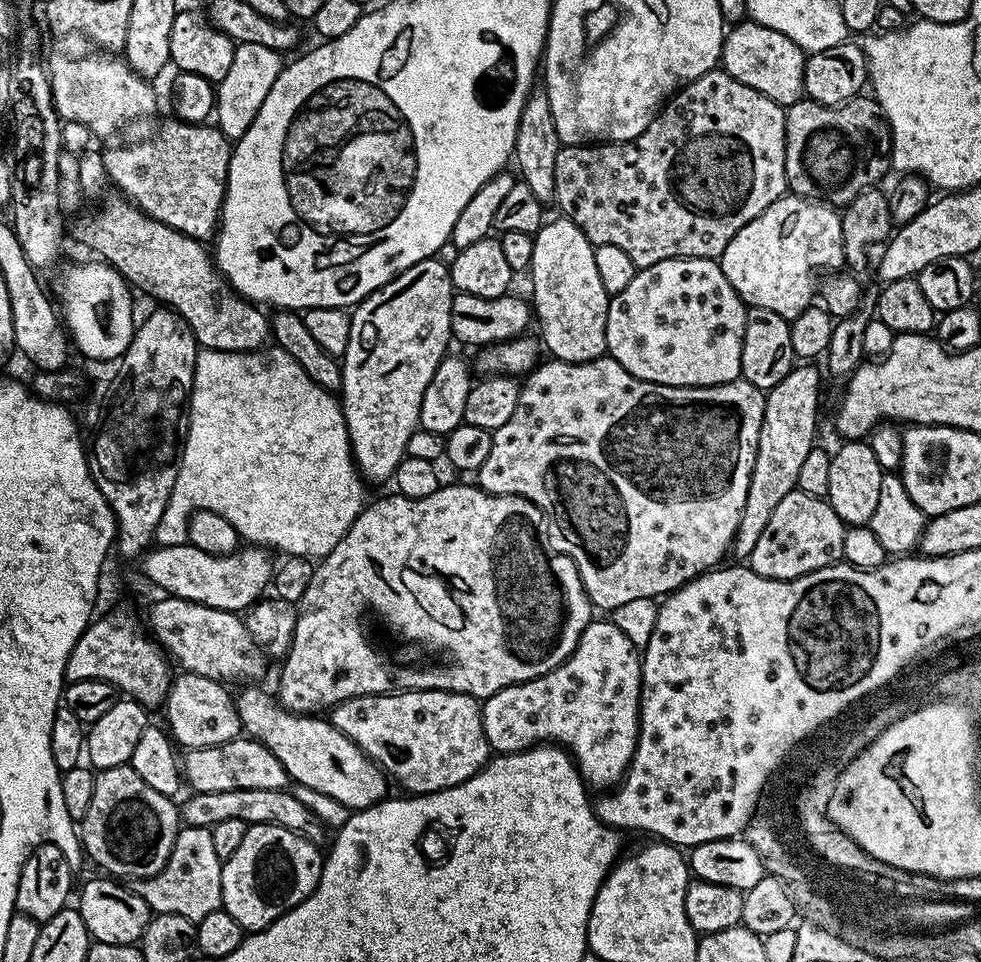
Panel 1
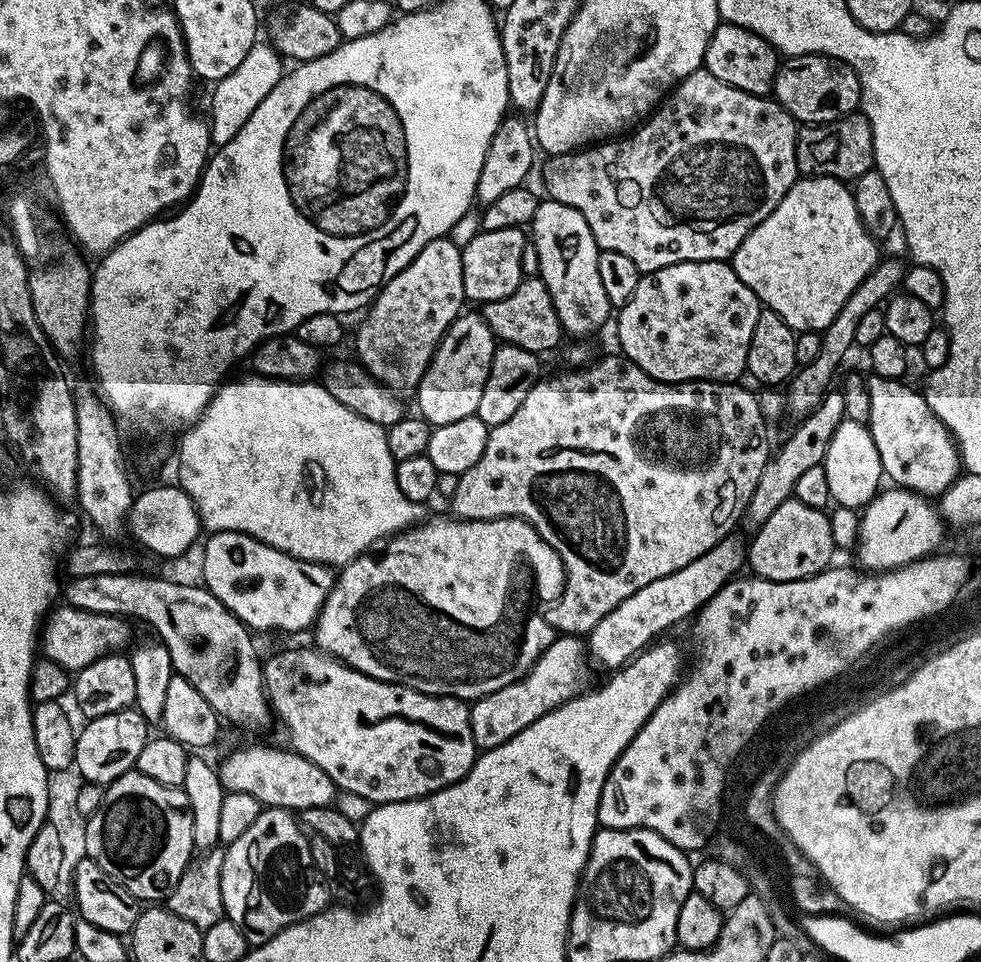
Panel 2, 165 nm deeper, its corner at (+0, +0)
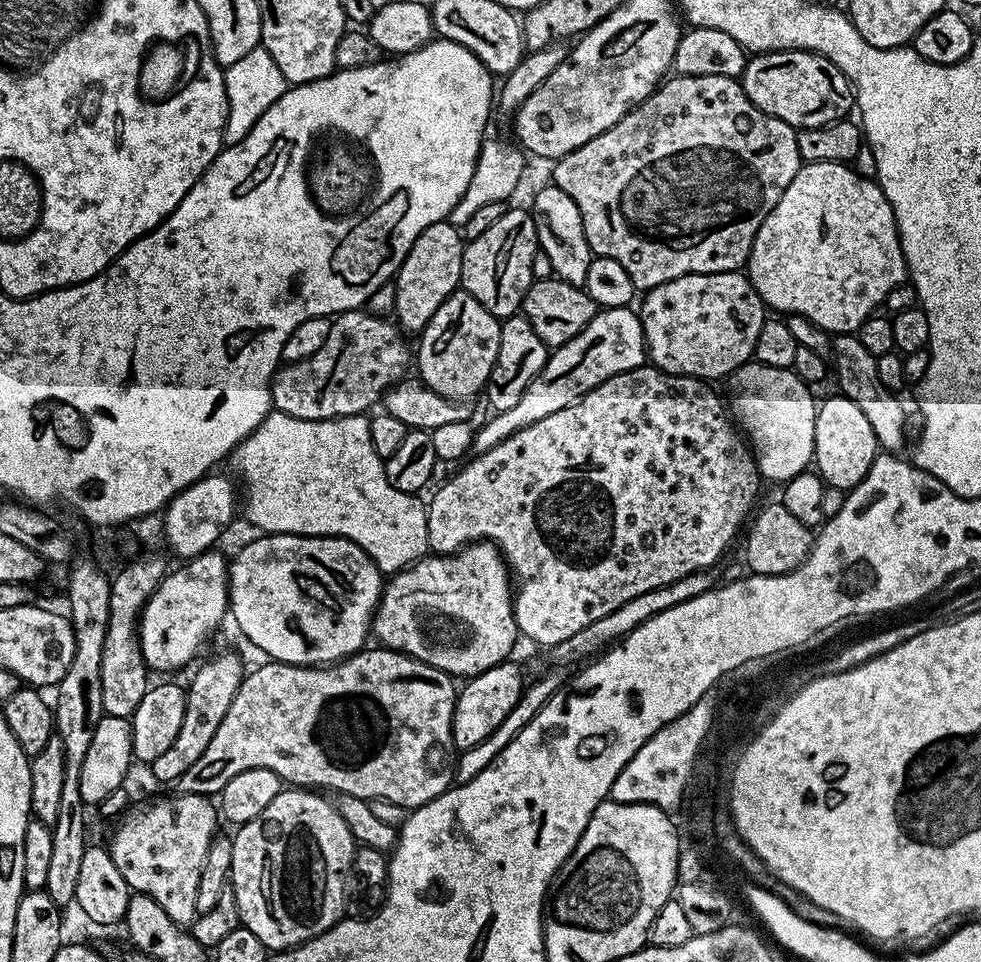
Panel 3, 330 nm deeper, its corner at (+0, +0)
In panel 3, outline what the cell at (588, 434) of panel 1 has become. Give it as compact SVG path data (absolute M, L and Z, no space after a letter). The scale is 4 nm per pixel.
M655 366L626 370L602 382L570 406L558 410L558 414L549 414L547 418L542 418L542 422L534 422L534 426L526 426L498 442L498 446L473 455L473 460L461 472L454 473L433 494L432 501L427 501L429 549L436 554L447 554L459 552L468 544L480 541L495 544L503 552L504 563L514 577L512 609L516 631L523 639L525 636L541 644L544 650L572 638L578 630L606 617L640 594L678 582L695 571L719 565L720 555L731 546L740 523L749 519L748 510L756 500L756 491L762 485L762 477L756 471L756 462L745 437L726 415L725 401L721 397L719 400L708 388L711 387L705 381L694 376L671 376L669 372L662 372Z

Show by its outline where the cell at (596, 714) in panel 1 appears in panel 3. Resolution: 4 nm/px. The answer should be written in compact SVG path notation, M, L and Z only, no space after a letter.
M505 662L486 670L482 674L471 677L465 688L461 687L456 693L454 718L452 719L452 740L457 749L463 750L482 742L494 730L498 730L502 718L514 710L514 706L524 693L526 679L520 673L520 668L513 662Z

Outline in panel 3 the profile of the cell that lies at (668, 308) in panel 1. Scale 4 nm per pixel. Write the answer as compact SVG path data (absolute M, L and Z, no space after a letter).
M739 271L686 274L682 278L662 282L662 286L647 289L643 296L638 315L644 331L646 356L660 371L669 372L671 376L694 376L698 380L713 382L719 376L731 376L737 368L753 359L758 334L766 319L766 305L747 275Z

